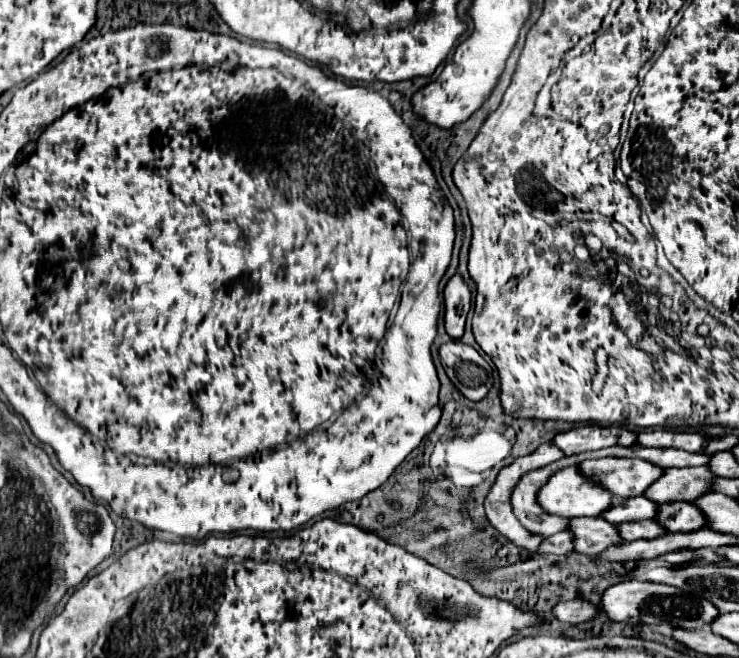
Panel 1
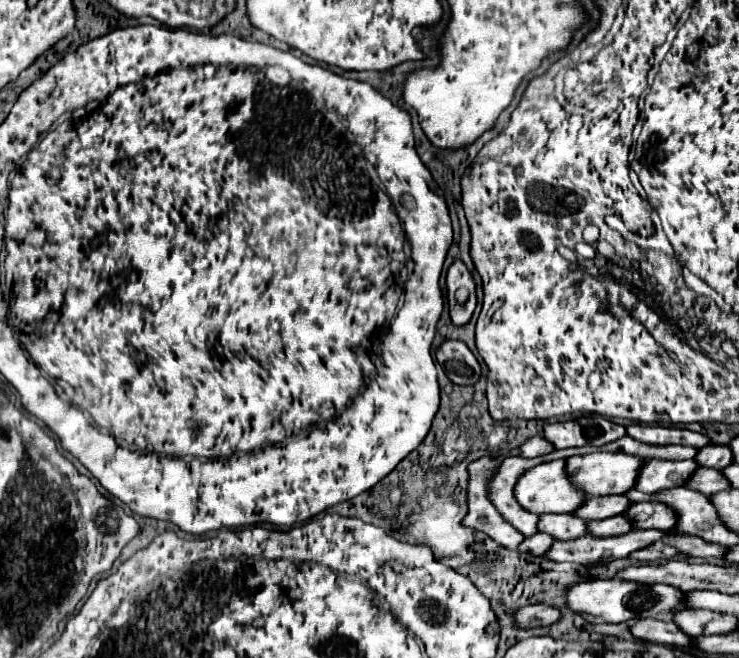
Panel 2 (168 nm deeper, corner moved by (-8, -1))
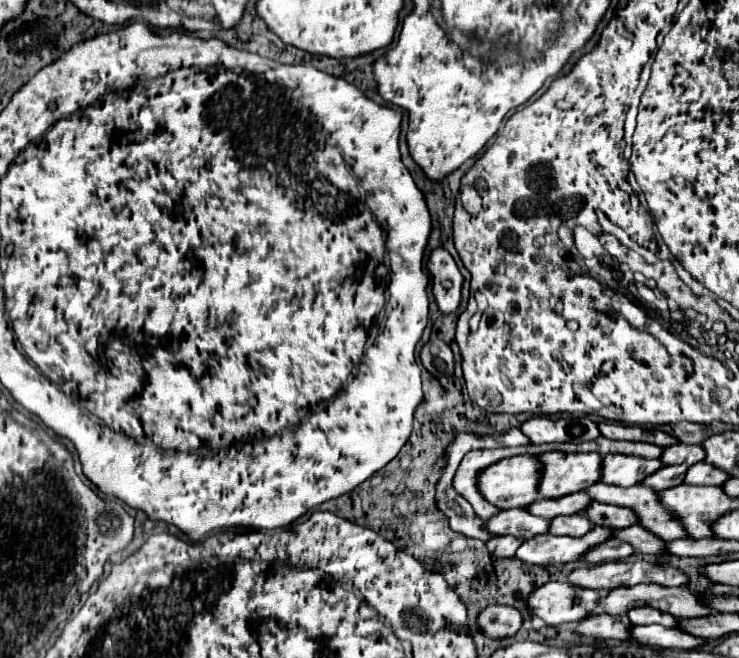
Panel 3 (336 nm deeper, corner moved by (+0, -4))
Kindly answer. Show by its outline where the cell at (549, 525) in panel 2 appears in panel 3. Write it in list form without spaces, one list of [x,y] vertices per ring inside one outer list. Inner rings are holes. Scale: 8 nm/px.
[[[508,509],[492,515],[482,529],[492,535],[512,535],[516,539],[530,539],[538,533],[548,533],[548,519],[528,515],[526,509]]]

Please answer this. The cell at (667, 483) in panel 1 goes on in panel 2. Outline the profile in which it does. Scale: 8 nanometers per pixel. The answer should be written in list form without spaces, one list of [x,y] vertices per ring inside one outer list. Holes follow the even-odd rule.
[[[648,460],[640,470],[636,490],[644,494],[658,494],[676,486],[686,486],[694,472],[700,468],[696,460]]]

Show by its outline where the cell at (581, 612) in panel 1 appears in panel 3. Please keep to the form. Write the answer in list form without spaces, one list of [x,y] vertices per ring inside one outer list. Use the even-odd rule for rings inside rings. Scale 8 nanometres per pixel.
[[[490,605],[480,611],[478,615],[478,627],[486,637],[502,639],[512,637],[522,625],[522,615],[514,607],[502,607],[502,605]]]

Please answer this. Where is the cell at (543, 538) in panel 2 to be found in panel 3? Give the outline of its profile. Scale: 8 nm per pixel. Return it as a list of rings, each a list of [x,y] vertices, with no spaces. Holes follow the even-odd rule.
[[[494,537],[494,539],[486,541],[486,547],[488,547],[488,551],[494,557],[514,557],[516,547],[520,547],[520,539],[514,539],[514,537]]]

